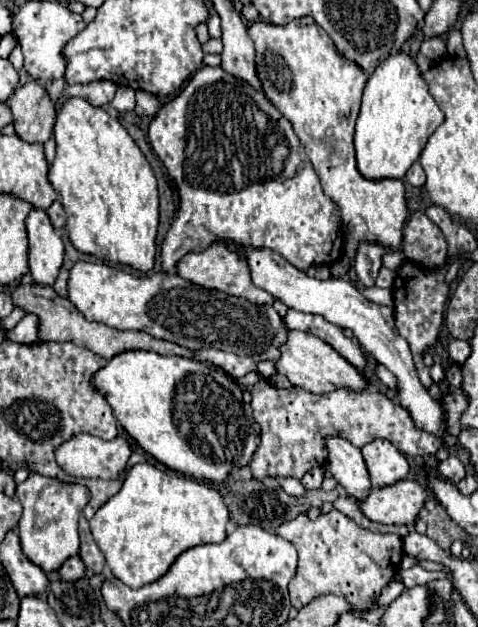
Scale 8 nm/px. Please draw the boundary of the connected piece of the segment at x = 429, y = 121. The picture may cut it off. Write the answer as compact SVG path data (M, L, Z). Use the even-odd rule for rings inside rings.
M397 52L385 58L369 76L363 90L363 102L355 124L357 166L365 178L403 178L409 166L419 158L429 134L445 120L435 98L423 80L415 58Z

